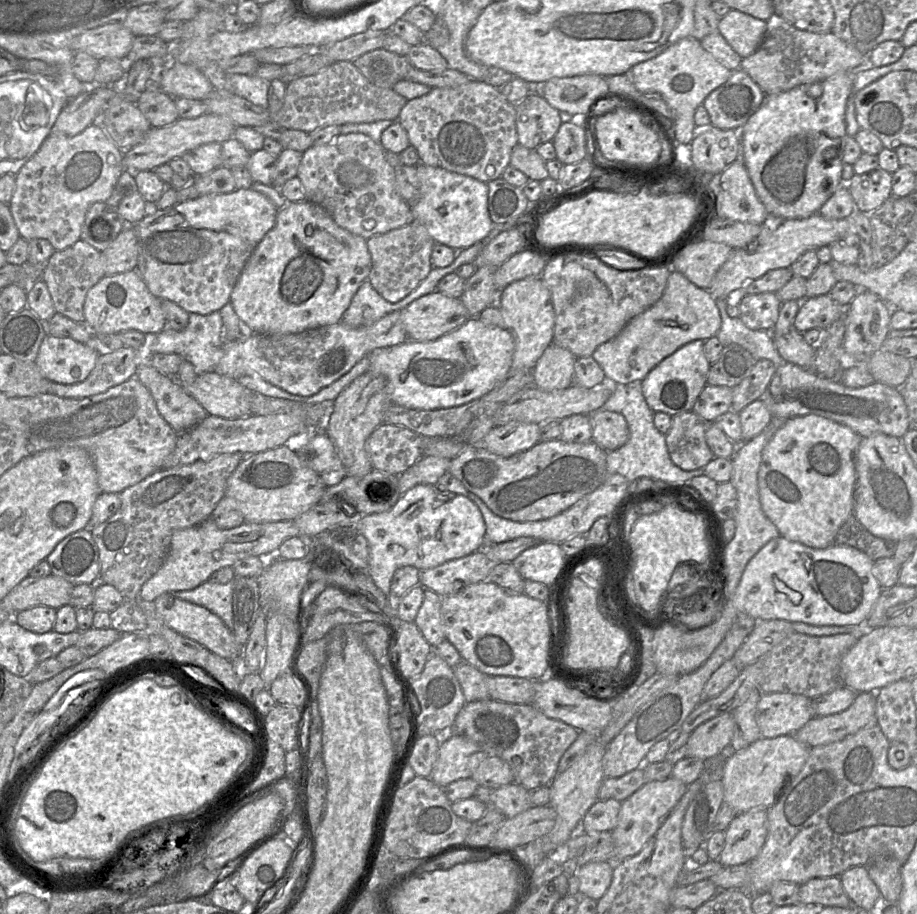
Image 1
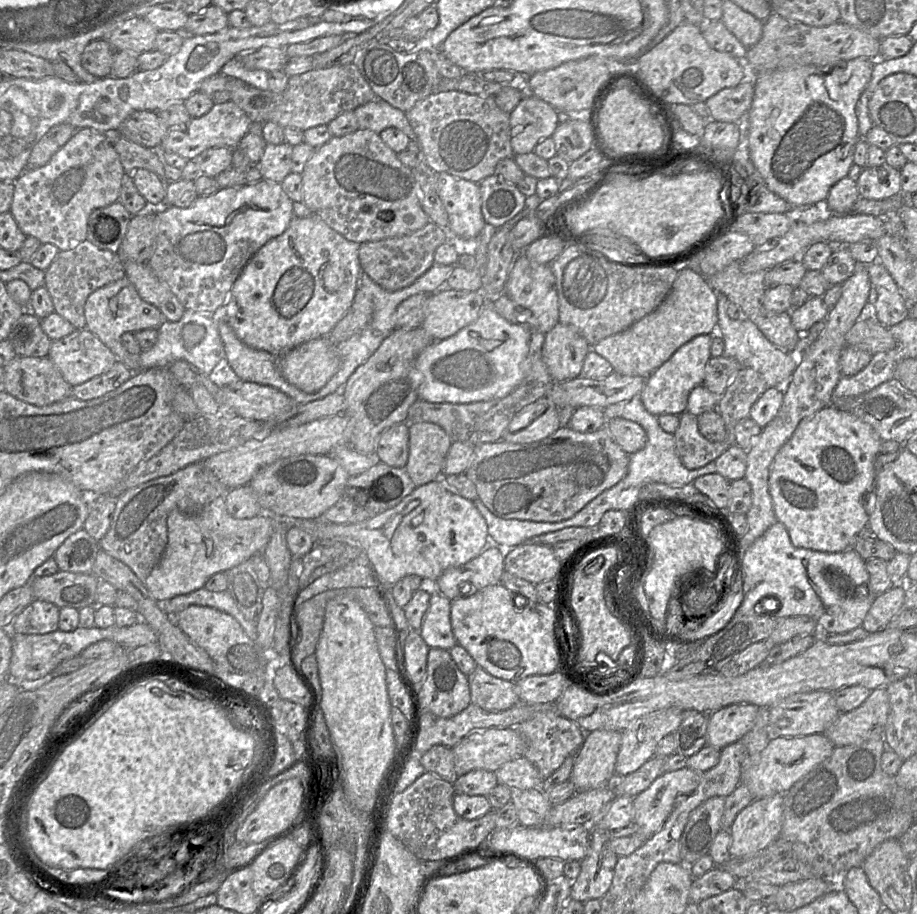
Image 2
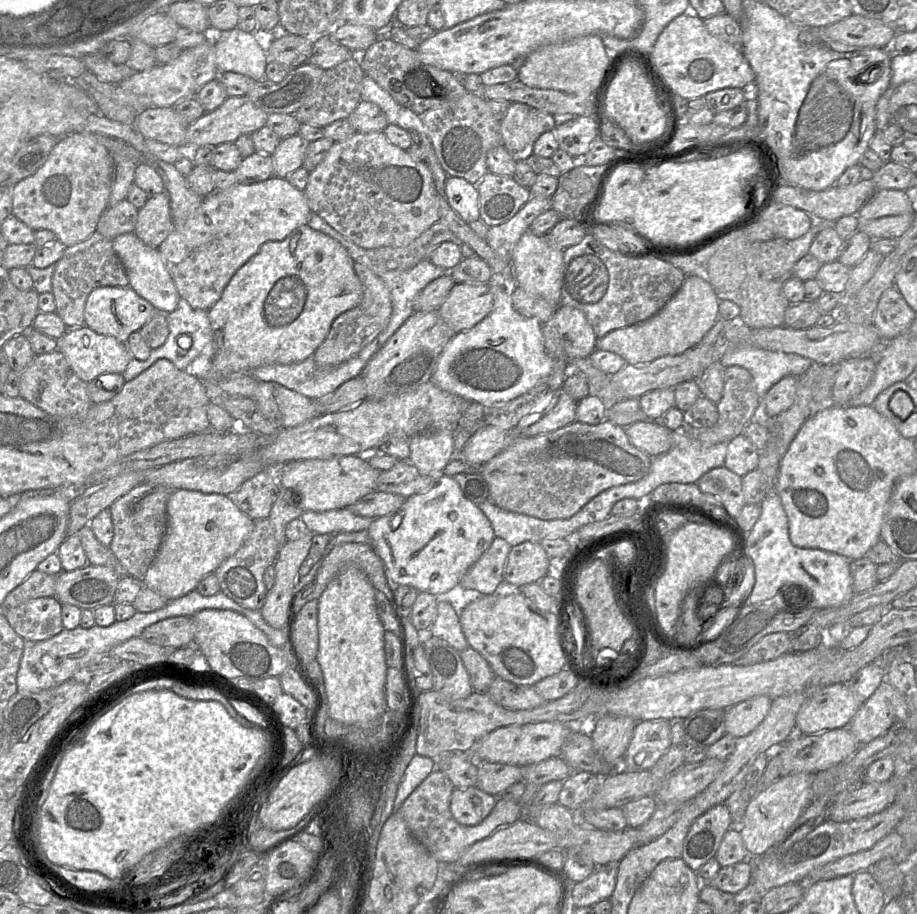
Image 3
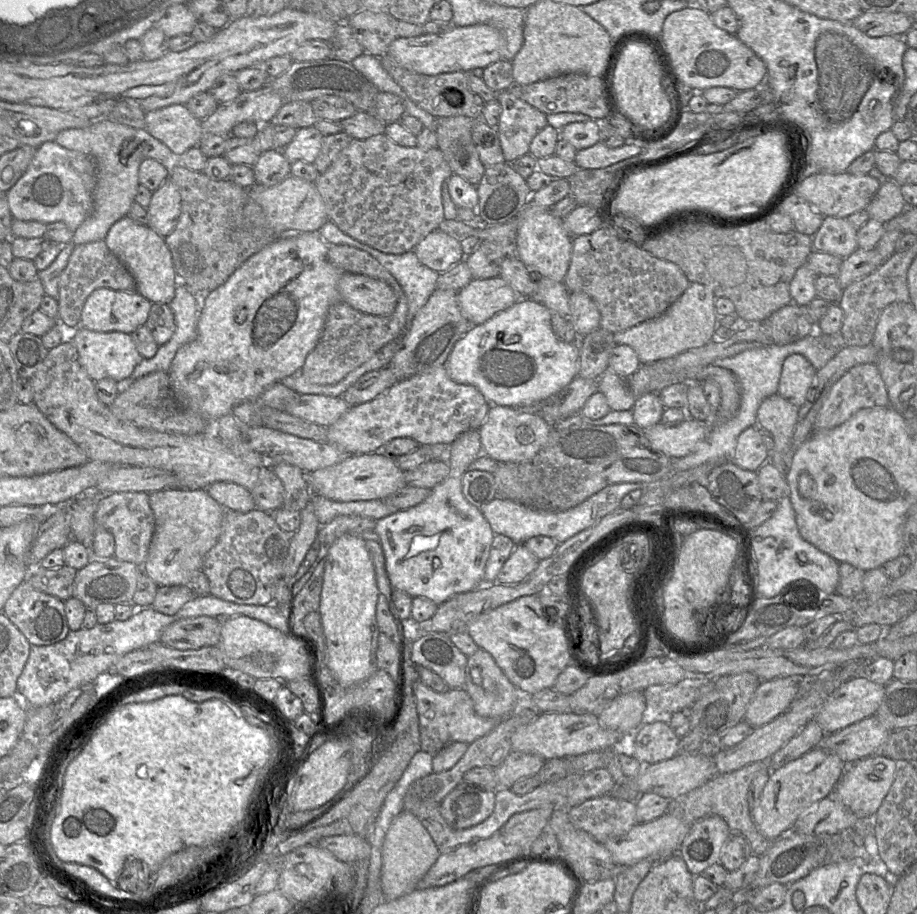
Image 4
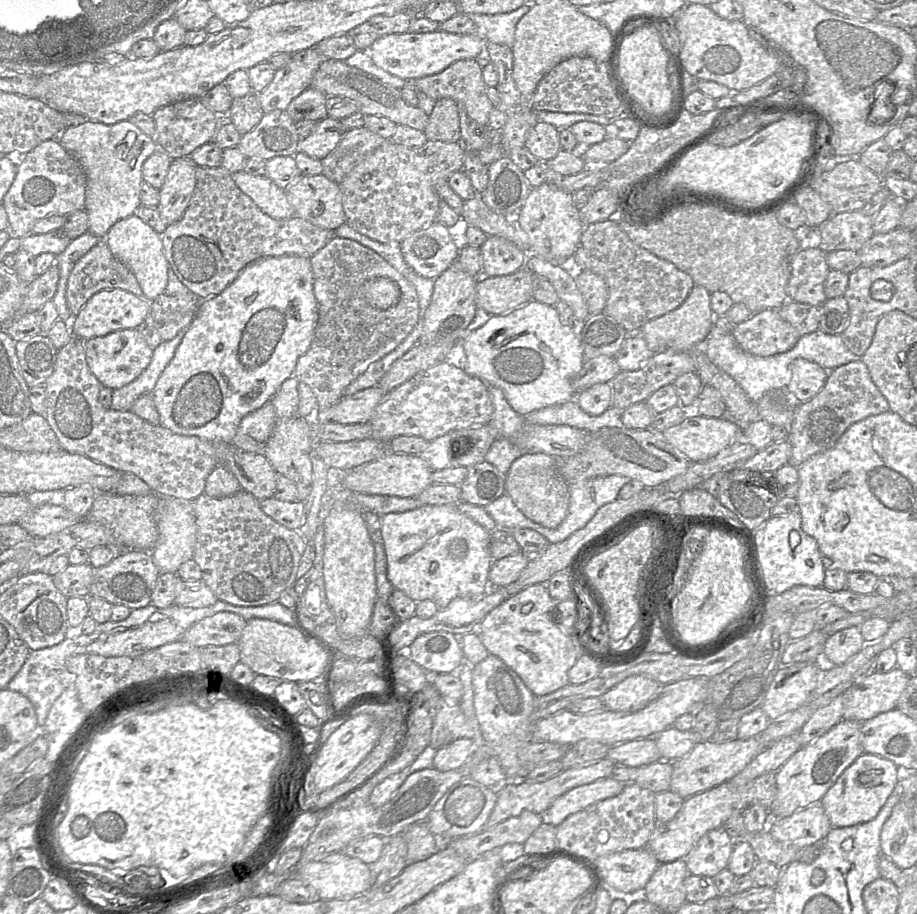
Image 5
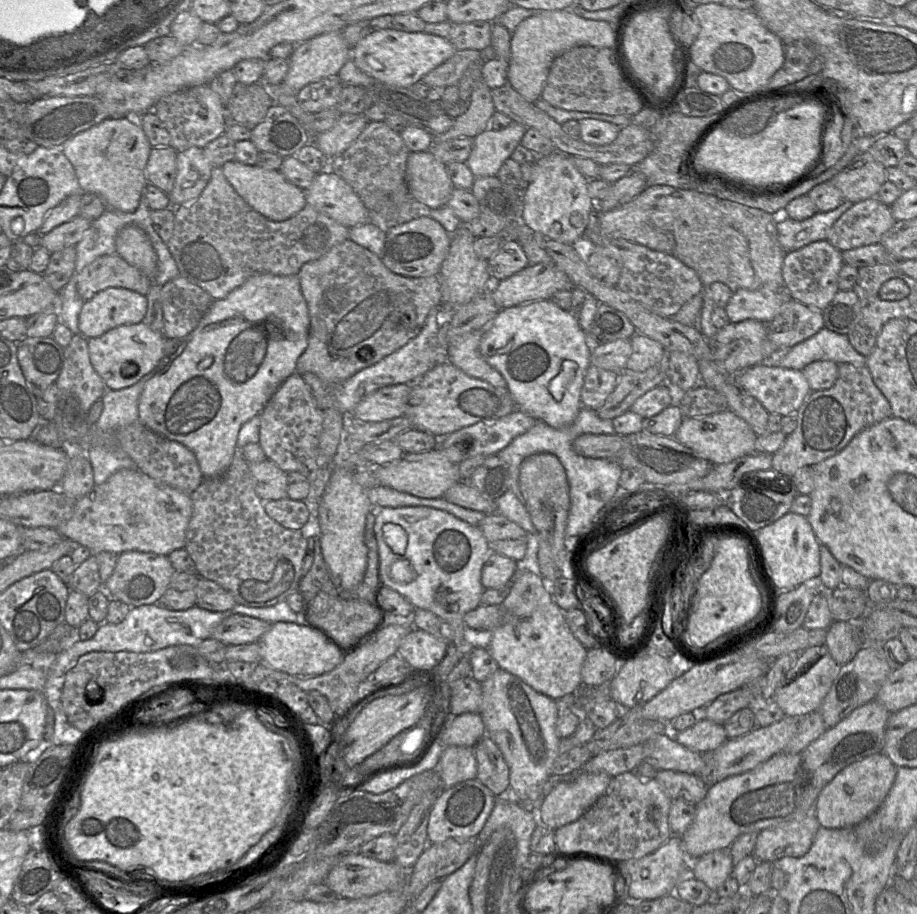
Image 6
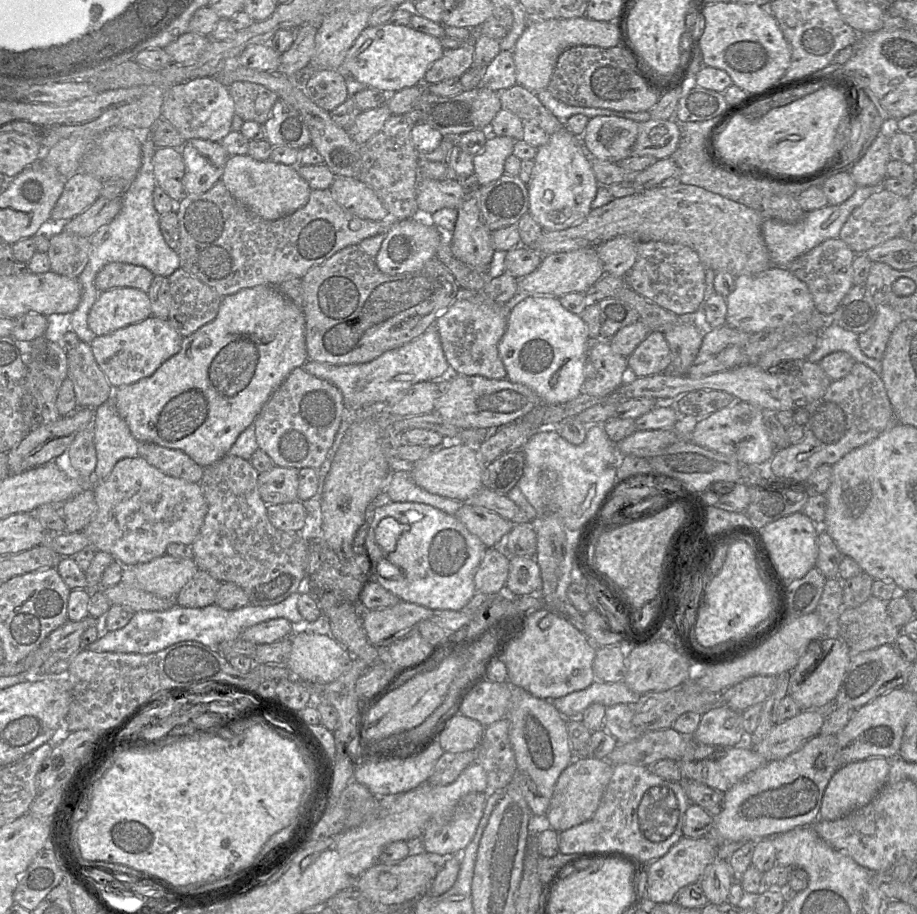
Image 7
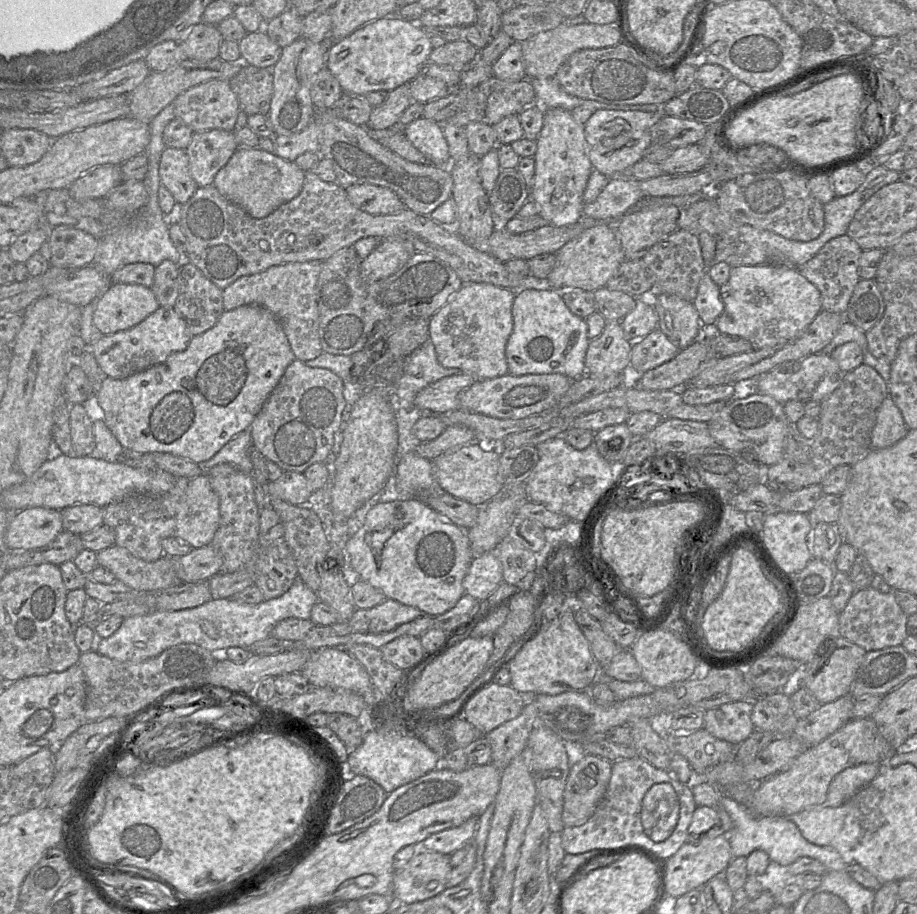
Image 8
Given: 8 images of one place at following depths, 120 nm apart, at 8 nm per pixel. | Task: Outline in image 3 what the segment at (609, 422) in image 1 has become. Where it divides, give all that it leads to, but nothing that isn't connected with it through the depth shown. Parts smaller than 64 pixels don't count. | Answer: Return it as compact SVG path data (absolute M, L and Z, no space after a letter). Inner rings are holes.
M658 420L638 421L625 428L630 442L651 457L666 453L672 447L672 432Z

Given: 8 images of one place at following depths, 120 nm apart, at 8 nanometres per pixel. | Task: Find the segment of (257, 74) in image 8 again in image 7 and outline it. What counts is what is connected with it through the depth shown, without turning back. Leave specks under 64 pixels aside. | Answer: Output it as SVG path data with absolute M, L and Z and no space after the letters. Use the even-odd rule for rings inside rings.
M237 81L228 88L236 115L244 121L253 121L261 125L268 120L275 102L279 99L275 92L248 81Z

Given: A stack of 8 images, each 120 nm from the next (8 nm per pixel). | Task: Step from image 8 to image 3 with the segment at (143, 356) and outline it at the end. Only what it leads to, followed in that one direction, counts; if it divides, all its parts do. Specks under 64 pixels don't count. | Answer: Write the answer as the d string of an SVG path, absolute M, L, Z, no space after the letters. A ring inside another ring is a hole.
M87 326L69 328L58 340L57 350L64 355L73 372L86 383L104 373L122 374L132 359L127 342L124 344L115 337L98 334Z

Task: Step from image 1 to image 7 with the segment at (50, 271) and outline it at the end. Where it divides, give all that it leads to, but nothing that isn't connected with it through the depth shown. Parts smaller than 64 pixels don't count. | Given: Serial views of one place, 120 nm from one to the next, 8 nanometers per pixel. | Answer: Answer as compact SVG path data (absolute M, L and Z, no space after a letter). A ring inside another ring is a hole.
M112 262L100 269L94 283L99 292L132 287L147 293L153 278L154 274L143 266Z

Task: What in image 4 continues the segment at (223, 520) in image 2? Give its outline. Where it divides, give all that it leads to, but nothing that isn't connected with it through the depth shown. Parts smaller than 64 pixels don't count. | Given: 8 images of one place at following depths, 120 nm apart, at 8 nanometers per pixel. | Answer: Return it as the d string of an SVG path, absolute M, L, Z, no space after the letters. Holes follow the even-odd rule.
M164 489L148 494L155 530L142 571L158 586L189 585L192 573L202 570L205 555L219 538L225 508L204 489Z

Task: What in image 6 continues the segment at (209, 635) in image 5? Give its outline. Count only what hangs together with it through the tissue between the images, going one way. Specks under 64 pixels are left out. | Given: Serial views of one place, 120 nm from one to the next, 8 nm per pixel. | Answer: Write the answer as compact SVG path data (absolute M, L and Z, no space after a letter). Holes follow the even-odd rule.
M232 615L220 622L211 638L224 645L242 645L257 642L271 627L271 623L245 616Z

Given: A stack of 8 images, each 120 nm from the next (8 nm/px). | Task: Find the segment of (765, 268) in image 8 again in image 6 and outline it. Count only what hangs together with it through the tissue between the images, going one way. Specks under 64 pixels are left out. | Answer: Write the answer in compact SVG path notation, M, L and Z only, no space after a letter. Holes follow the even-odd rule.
M739 289L733 292L725 310L732 323L748 319L769 323L787 298L787 292Z

